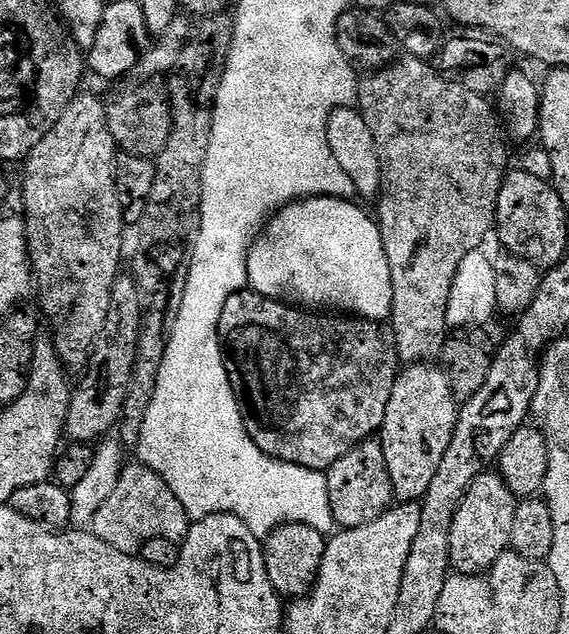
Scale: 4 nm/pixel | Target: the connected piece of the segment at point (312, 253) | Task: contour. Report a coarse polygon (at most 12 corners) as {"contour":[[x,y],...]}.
{"contour":[[310,197],[269,219],[248,288],[303,308],[386,254],[352,200]]}

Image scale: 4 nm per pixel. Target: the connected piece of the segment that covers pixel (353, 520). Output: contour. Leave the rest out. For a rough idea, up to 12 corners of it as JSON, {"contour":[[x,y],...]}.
{"contour":[[384,445],[327,469],[333,523],[376,521],[395,501]]}

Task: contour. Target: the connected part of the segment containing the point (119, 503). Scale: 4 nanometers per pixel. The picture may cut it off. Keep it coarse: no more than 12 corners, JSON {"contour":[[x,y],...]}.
{"contour":[[128,464],[93,535],[122,553],[183,543],[185,506],[158,474]]}

